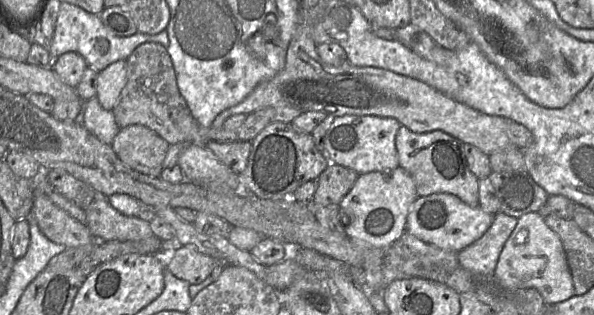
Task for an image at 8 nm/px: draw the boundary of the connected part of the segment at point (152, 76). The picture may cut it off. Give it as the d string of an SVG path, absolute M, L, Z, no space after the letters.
M146 42L139 45L126 59L126 84L113 111L119 128L140 124L156 132L168 144L197 144L205 146L210 141L252 141L265 127L275 122L292 123L303 112L290 107L266 107L248 114L244 123L235 129L202 127L193 117L181 95L174 66L163 45Z

